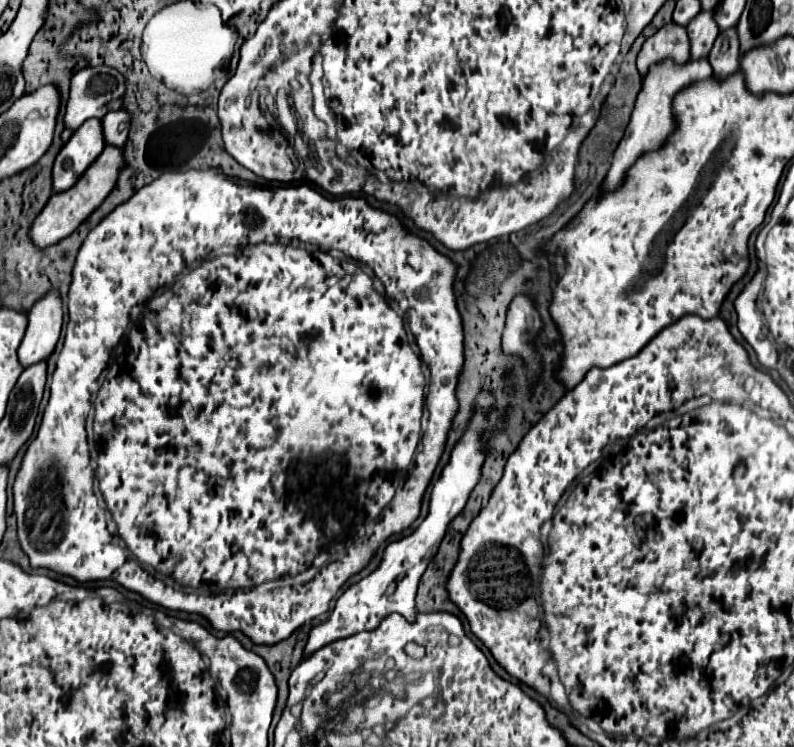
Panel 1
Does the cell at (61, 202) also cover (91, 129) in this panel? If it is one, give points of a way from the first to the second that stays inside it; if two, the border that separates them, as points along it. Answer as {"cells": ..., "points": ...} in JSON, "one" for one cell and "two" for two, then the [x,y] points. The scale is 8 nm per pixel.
{"cells":"two","points":[[54,193],[63,193],[74,187],[78,179],[86,172],[86,169],[96,161],[100,153],[107,146]]}

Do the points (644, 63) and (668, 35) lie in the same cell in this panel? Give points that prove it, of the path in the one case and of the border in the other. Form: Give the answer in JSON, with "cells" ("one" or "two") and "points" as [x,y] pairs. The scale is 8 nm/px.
{"cells":"one","points":[[661,50]]}

